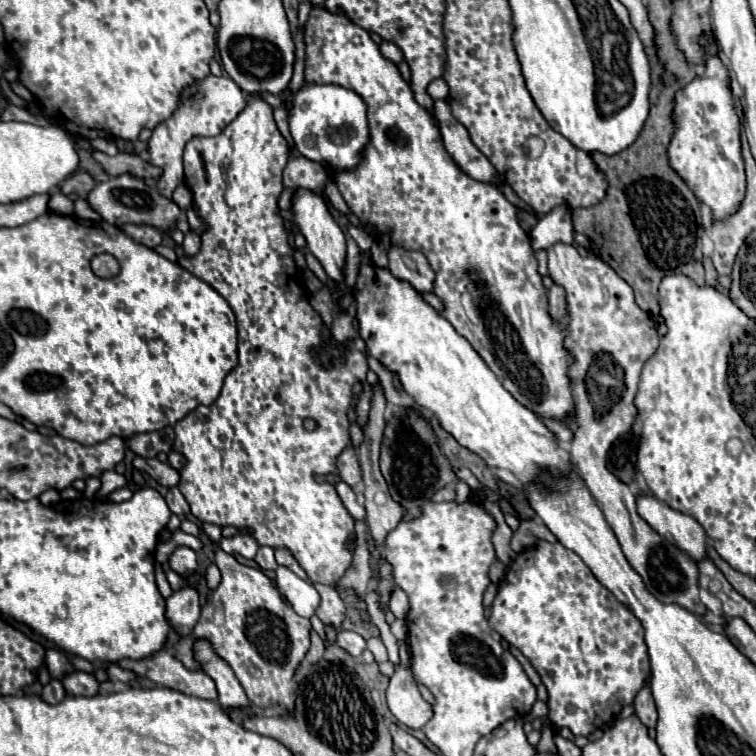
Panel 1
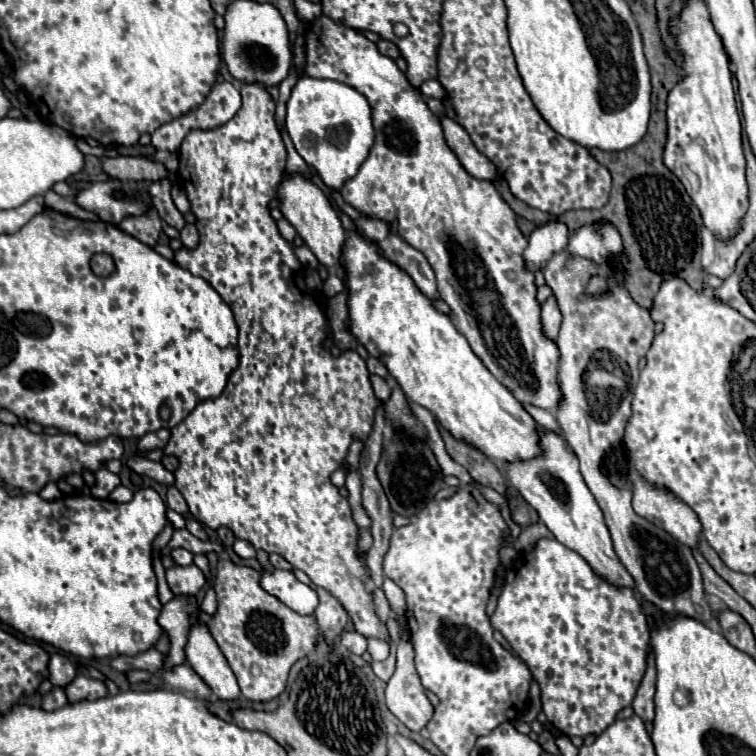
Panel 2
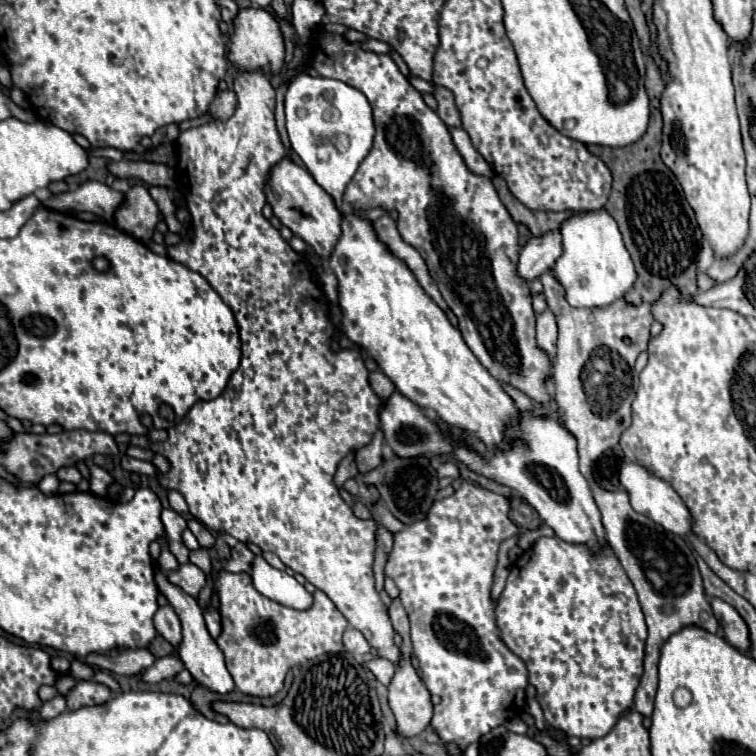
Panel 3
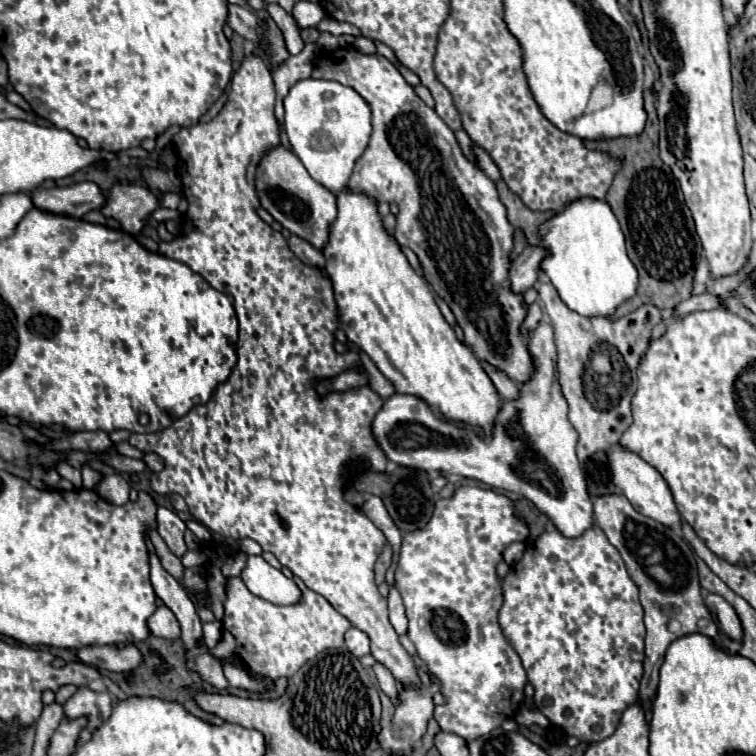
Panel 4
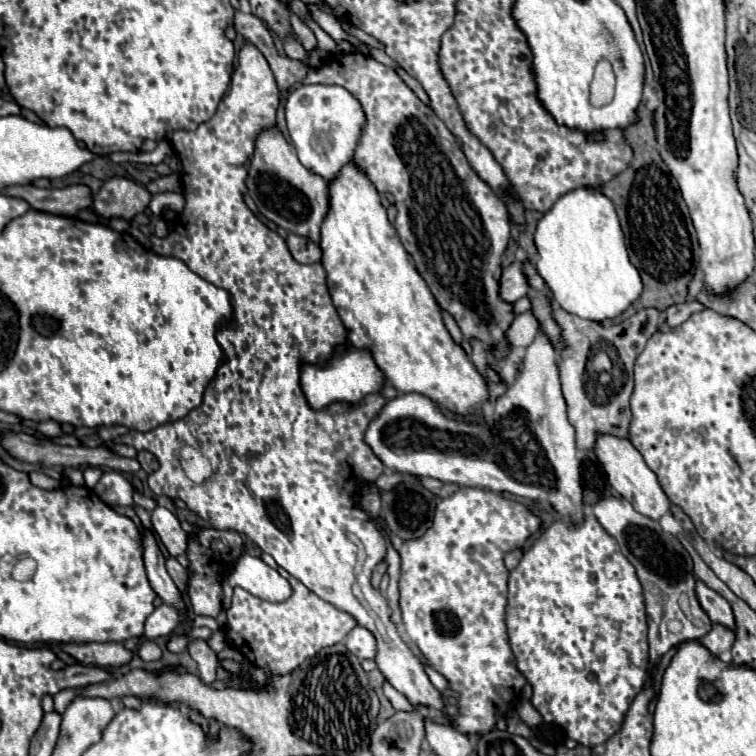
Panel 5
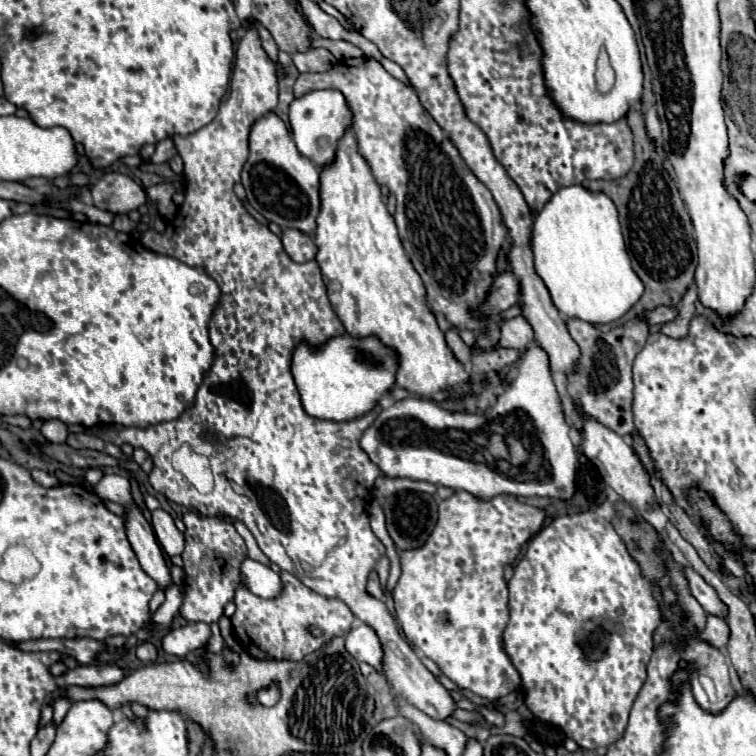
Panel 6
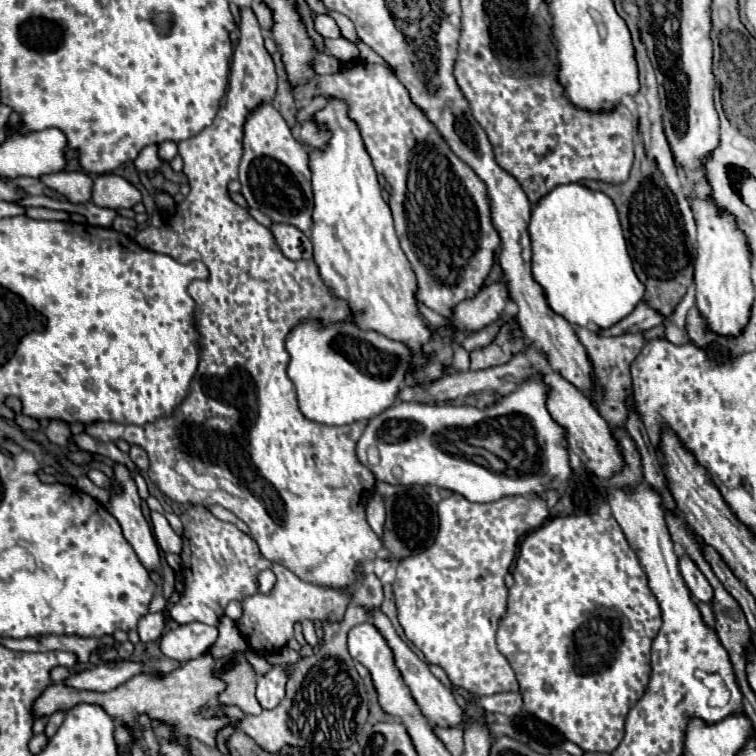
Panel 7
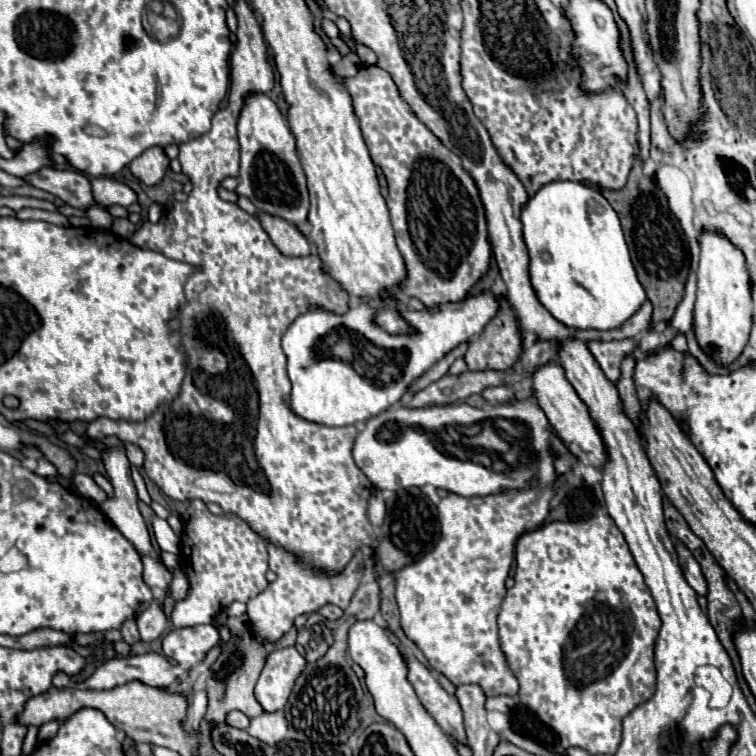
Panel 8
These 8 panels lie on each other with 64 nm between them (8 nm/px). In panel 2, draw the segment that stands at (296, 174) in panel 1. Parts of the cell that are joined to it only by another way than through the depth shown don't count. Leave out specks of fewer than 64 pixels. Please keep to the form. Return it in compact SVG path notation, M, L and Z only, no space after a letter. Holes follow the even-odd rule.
M283 127L280 132L287 150L286 170L288 170L288 172L300 172L300 174L304 174L304 176L310 176L310 168L308 168L308 164L304 164L304 160L302 160L302 158L298 156L298 152L294 150L294 145L286 128Z

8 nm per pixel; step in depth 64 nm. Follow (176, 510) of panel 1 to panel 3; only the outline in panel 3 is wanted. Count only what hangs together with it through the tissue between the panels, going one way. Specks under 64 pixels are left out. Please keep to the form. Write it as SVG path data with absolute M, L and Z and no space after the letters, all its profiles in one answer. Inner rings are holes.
M170 490L170 492L168 492L168 502L170 502L172 510L180 514L188 512L188 504L184 497L179 492L176 492L176 490Z

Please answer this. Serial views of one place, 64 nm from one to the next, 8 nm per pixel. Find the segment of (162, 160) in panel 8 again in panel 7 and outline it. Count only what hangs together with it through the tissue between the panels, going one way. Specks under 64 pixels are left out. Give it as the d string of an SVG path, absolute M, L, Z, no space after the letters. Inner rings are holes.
M158 146L144 148L144 152L140 152L140 156L134 160L134 166L138 172L144 172L150 178L156 176L162 166L162 158L158 156Z

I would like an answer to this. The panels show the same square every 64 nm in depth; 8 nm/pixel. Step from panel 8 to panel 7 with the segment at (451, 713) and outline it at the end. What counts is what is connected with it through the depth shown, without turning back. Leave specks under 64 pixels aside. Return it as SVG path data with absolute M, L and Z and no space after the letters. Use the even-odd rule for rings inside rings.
M380 610L372 612L372 618L374 618L374 626L376 626L376 628L380 630L380 634L388 640L388 646L390 646L392 652L394 652L396 666L400 668L400 672L402 672L402 676L404 676L404 682L408 684L408 688L410 688L410 692L412 692L416 704L420 706L420 710L428 716L428 720L430 720L432 724L436 724L436 726L440 726L440 728L458 728L458 726L462 724L462 714L464 714L464 712L462 712L462 708L456 704L452 692L450 692L446 686L442 686L442 682L430 672L428 664L422 662L422 660L402 642L402 638L400 638L400 636L396 634L396 630L392 628L390 620L388 620Z

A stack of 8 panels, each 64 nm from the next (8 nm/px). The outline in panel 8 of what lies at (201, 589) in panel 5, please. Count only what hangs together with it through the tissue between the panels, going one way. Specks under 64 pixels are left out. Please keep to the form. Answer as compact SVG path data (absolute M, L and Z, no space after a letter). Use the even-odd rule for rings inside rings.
M192 500L182 516L182 524L186 538L182 538L180 560L190 582L190 592L174 606L172 624L176 628L210 624L220 608L226 608L236 600L246 604L250 598L264 592L268 586L268 542L254 532L248 522L228 512L216 516L202 500Z

